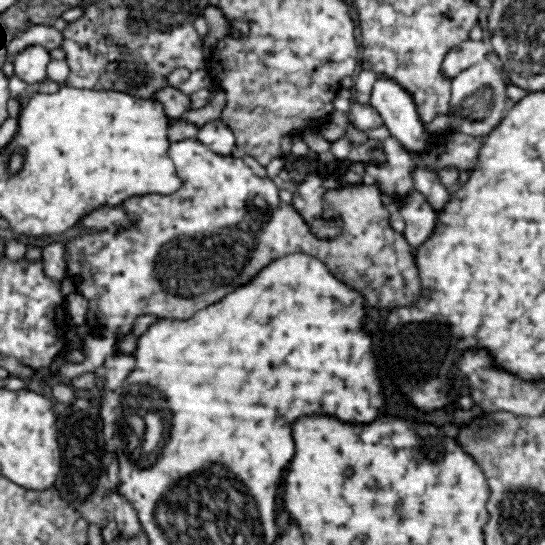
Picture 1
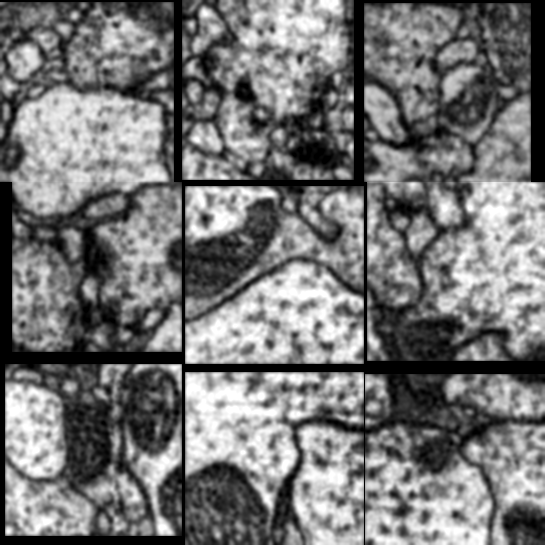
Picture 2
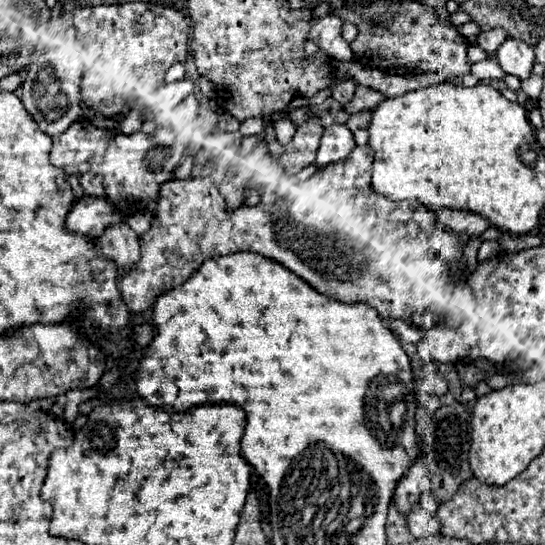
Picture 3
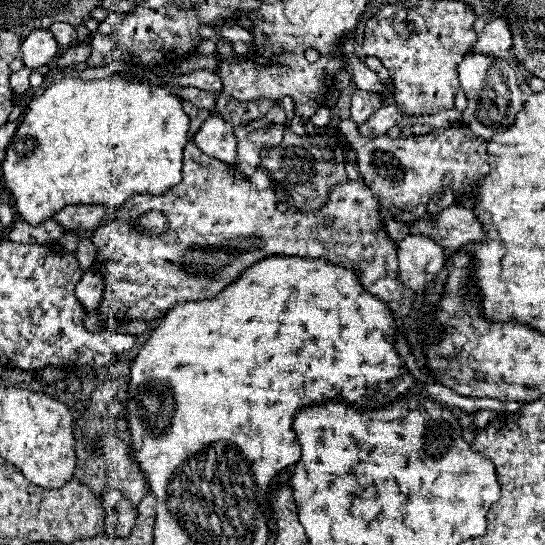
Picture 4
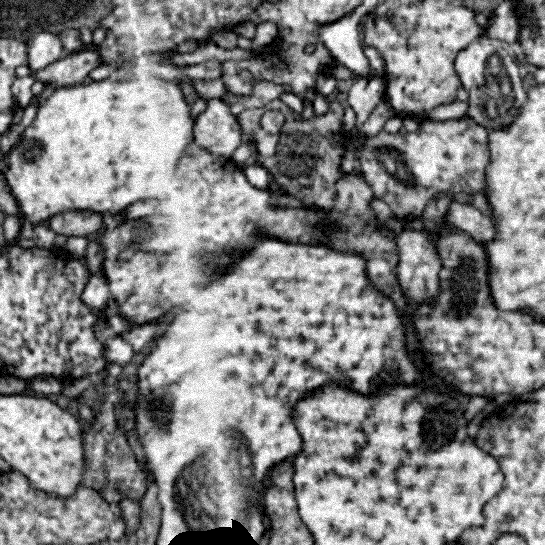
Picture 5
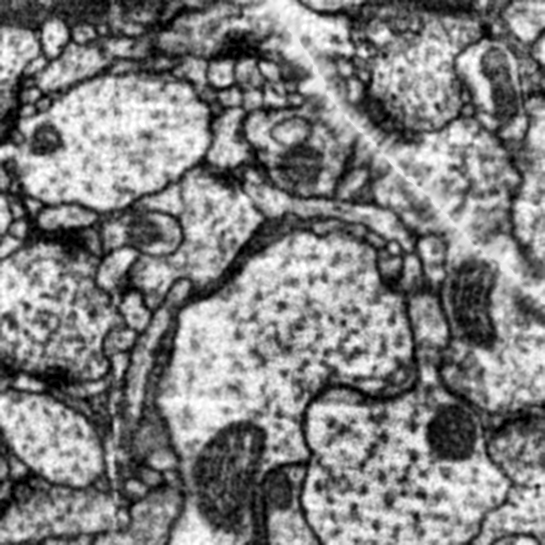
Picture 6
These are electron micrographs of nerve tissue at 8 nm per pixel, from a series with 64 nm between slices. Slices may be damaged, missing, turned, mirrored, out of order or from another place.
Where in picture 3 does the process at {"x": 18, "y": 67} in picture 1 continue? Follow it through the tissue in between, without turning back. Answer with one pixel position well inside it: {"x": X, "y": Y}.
{"x": 515, "y": 58}

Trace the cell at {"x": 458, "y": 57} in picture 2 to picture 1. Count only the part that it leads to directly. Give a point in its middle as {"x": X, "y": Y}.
{"x": 469, "y": 52}

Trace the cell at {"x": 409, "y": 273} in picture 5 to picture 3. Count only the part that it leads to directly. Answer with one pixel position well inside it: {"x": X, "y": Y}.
{"x": 119, "y": 243}

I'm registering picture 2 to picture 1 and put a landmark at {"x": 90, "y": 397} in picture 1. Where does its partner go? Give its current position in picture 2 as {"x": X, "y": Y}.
{"x": 94, "y": 388}

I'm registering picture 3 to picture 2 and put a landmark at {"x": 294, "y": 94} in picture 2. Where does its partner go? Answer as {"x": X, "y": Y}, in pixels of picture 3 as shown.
{"x": 246, "y": 100}

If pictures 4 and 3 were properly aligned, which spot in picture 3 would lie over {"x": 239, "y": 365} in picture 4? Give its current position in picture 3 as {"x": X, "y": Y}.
{"x": 299, "y": 361}

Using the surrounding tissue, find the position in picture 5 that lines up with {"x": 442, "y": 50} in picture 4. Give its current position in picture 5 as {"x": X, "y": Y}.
{"x": 441, "y": 42}

